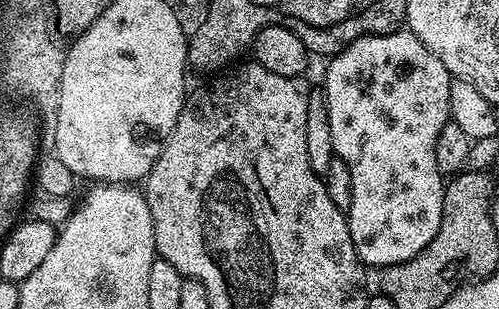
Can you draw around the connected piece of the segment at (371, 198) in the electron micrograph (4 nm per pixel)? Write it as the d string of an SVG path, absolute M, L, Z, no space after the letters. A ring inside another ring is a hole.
M409 29L389 31L386 35L365 35L356 41L352 41L337 55L329 60L326 67L326 108L328 109L328 121L332 125L332 145L337 158L348 165L348 173L352 173L352 205L348 212L352 241L356 245L358 259L367 268L381 269L391 267L397 263L408 261L416 257L436 237L440 229L440 217L442 216L442 193L444 190L444 176L438 170L438 158L436 157L436 141L440 137L440 129L451 122L450 118L450 81L451 73L442 64L436 53L429 51L426 46L414 36Z

